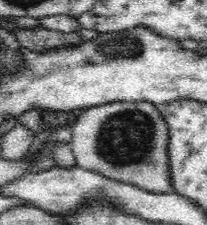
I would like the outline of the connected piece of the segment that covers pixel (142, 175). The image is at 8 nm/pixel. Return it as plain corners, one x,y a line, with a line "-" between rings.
114,101
86,108
72,127
69,145
78,167
149,193
174,193
168,159
169,131
153,103

